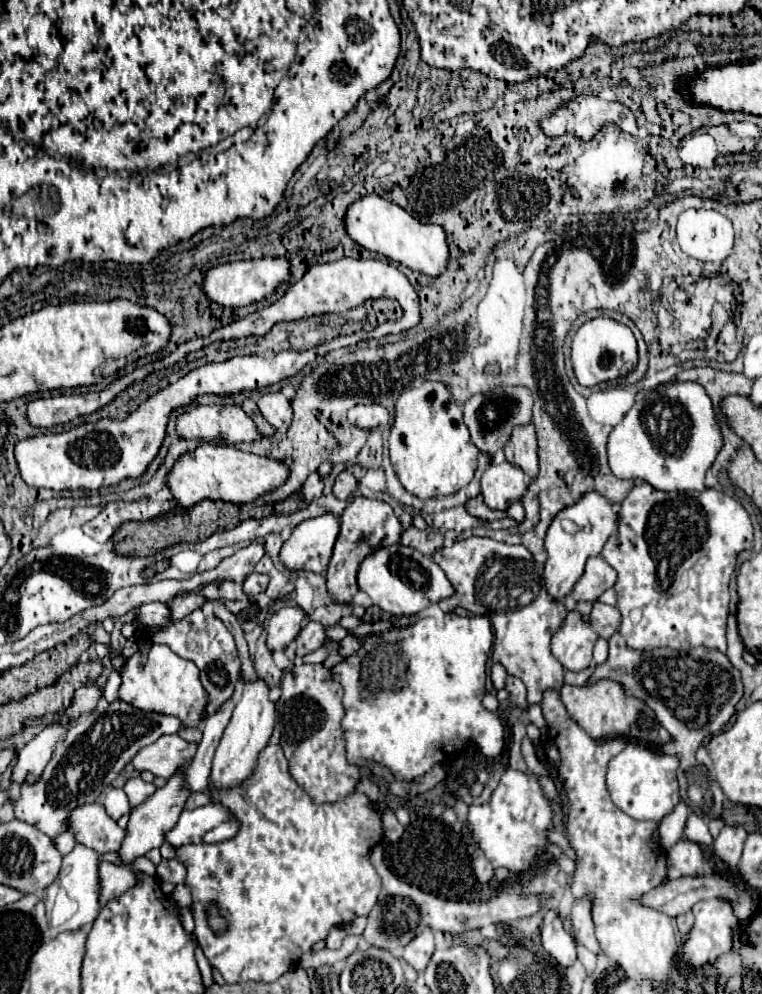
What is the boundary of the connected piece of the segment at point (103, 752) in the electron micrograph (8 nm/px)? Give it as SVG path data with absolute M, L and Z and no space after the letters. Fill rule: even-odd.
M120 699L106 705L104 709L92 711L88 717L80 717L58 743L38 783L24 785L20 789L20 797L14 801L16 819L34 825L48 837L64 833L68 813L74 807L96 801L104 787L118 777L126 763L130 763L130 759L144 745L154 743L160 735L176 733L180 727L182 725L176 717L144 713Z

